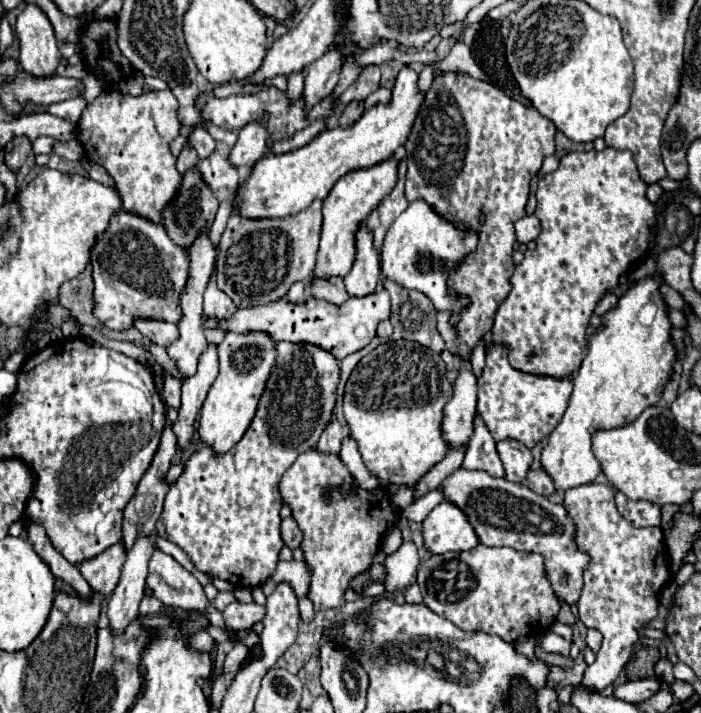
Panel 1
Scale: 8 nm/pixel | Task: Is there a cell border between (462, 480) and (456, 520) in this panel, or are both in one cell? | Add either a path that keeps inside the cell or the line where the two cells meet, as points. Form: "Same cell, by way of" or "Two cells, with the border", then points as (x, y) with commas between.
Two cells, with the border (445, 500), (455, 503), (461, 510), (465, 511), (469, 522), (473, 525), (473, 530), (476, 530), (480, 544)

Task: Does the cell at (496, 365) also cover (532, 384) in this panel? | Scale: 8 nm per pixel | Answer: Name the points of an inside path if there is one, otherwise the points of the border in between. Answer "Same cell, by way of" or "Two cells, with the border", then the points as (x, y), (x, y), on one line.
Same cell, by way of (500, 373), (510, 373), (529, 386)

